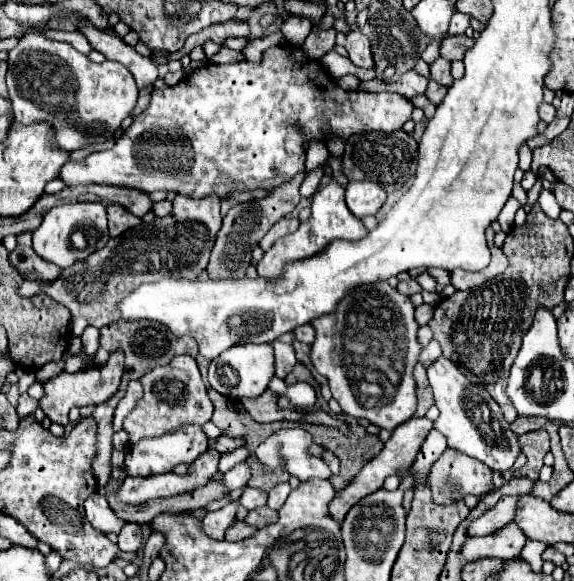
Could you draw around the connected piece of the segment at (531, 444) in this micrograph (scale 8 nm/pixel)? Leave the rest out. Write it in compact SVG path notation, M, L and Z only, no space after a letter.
M545 429L533 430L519 438L523 446L523 454L527 456L527 464L515 470L515 476L527 476L531 480L539 478L539 470L543 468L543 458L550 450L549 435Z

